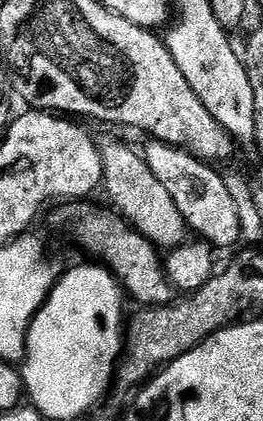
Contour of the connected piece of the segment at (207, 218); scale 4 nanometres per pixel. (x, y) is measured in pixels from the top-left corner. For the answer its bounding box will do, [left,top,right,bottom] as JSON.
[143,140,243,248]

